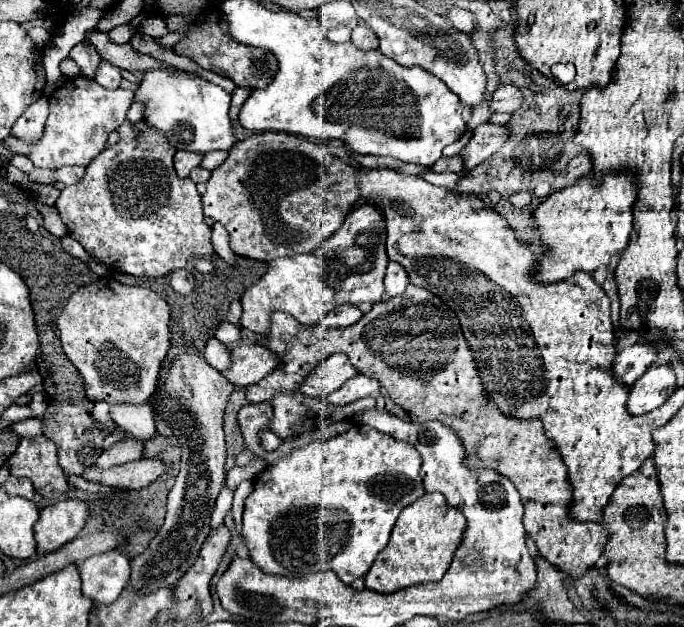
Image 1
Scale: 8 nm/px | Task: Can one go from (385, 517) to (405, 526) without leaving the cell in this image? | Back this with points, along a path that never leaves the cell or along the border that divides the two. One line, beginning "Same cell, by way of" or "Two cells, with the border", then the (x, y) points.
Two cells, with the border (365, 577), (371, 566), (375, 563), (379, 552), (389, 543), (399, 514), (409, 504), (412, 504), (426, 493)

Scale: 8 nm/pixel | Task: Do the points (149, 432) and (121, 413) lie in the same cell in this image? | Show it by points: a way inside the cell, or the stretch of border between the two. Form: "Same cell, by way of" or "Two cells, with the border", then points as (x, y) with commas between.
Same cell, by way of (135, 418)

